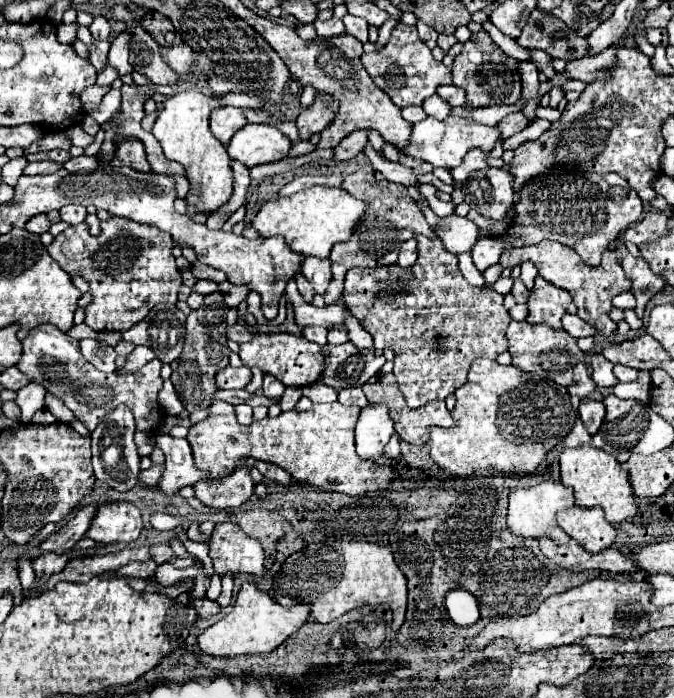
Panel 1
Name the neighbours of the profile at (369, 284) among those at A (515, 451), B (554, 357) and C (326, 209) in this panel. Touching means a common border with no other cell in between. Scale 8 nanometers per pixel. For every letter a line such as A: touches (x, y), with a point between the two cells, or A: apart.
A: touches (470, 367)
B: touches (506, 336)
C: apart

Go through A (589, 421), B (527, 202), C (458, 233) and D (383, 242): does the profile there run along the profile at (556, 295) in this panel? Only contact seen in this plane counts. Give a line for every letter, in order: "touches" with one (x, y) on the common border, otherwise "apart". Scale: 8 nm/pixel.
A: apart
B: apart
C: apart
D: apart

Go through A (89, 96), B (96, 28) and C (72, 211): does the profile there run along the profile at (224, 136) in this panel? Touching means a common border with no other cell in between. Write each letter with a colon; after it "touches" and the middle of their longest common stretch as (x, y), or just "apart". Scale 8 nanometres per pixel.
A: apart
B: apart
C: apart

